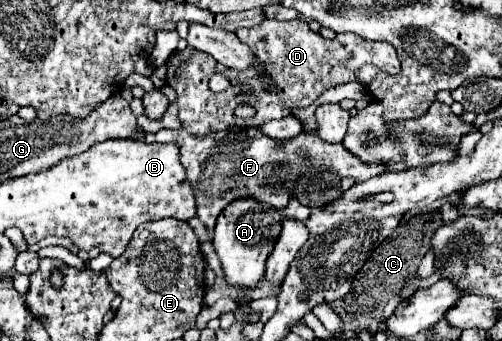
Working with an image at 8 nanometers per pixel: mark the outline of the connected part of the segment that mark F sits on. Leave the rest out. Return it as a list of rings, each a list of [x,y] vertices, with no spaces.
[[[230,126],[228,130],[218,130],[206,134],[206,138],[198,138],[188,134],[184,128],[180,130],[160,130],[156,134],[156,142],[176,142],[180,146],[180,158],[186,168],[188,180],[194,186],[198,218],[202,224],[212,230],[218,214],[236,198],[244,194],[252,194],[258,200],[266,192],[266,186],[274,186],[284,190],[290,198],[296,188],[296,178],[300,168],[312,166],[328,166],[338,178],[354,178],[356,182],[364,182],[372,176],[384,174],[386,166],[382,162],[362,162],[352,152],[348,152],[342,144],[328,144],[316,134],[300,134],[290,142],[278,146],[276,140],[262,134],[258,128],[238,128]]]

